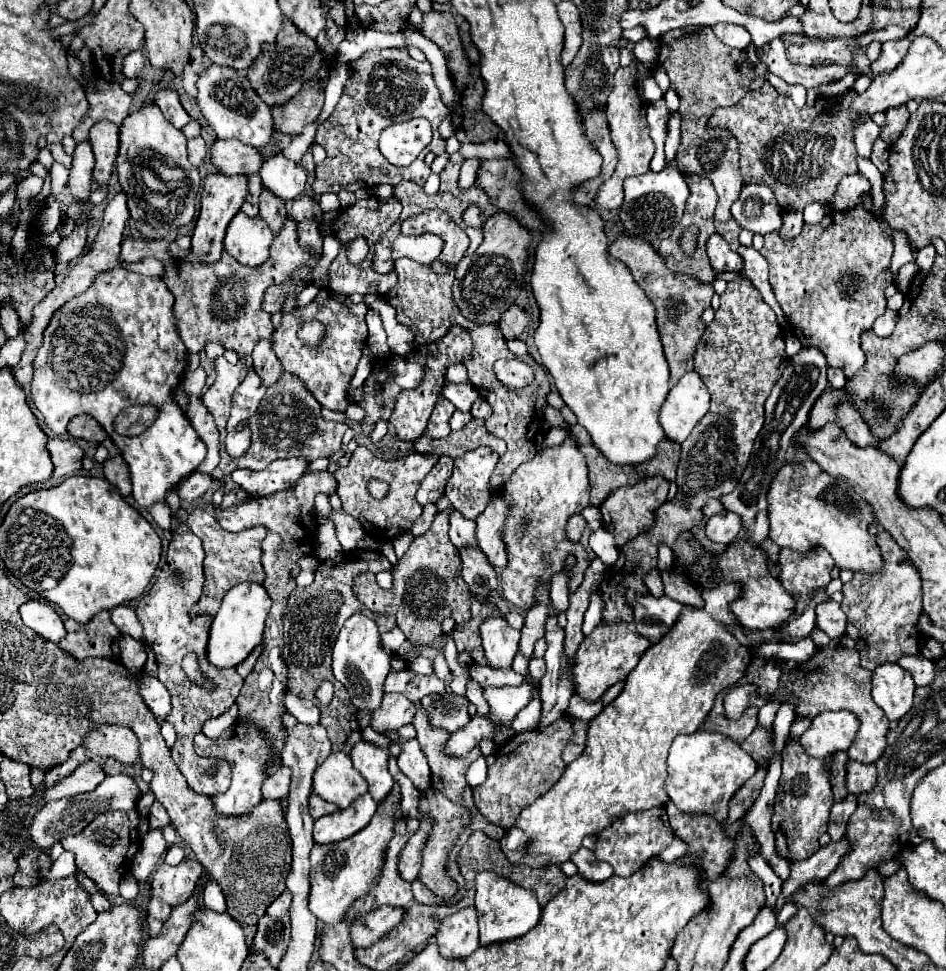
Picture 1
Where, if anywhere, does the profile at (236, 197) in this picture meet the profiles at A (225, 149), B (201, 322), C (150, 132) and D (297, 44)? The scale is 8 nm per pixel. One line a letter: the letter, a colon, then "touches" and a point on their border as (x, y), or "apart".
A: touches (231, 175)
B: touches (204, 262)
C: touches (199, 191)
D: apart

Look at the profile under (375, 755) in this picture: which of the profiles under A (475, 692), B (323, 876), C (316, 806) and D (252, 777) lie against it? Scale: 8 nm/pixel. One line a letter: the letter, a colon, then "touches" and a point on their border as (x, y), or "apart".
A: apart
B: touches (387, 793)
C: apart
D: apart

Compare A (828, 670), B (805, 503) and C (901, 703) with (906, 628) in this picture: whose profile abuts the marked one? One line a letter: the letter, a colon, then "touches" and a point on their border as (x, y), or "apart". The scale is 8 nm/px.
A: touches (858, 651)
B: touches (881, 558)
C: touches (883, 663)

